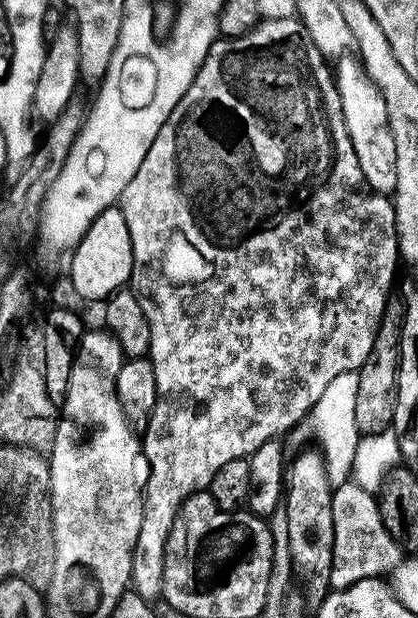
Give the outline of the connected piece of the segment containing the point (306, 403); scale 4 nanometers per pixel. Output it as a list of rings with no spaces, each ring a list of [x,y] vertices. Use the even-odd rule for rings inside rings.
[[[297,17],[263,19],[249,33],[237,38],[216,38],[189,89],[185,89],[181,101],[177,101],[165,125],[161,125],[157,137],[153,137],[153,145],[149,145],[145,161],[141,161],[137,173],[133,173],[133,181],[125,185],[117,204],[131,234],[133,269],[129,287],[137,301],[141,301],[141,309],[145,309],[145,317],[149,321],[147,355],[157,376],[157,401],[145,424],[147,432],[141,435],[143,452],[149,461],[149,481],[143,496],[141,533],[131,557],[130,581],[133,590],[148,601],[154,600],[154,595],[156,598],[163,586],[165,541],[184,501],[195,491],[208,490],[213,473],[217,473],[221,465],[234,459],[248,458],[261,449],[265,441],[279,439],[290,427],[297,426],[302,419],[304,422],[317,401],[321,401],[325,388],[335,378],[341,377],[341,373],[358,371],[365,357],[369,357],[383,317],[389,311],[387,298],[391,295],[395,266],[401,263],[394,205],[388,196],[373,193],[363,180],[361,165],[357,165],[357,153],[353,153],[353,141],[349,141],[349,129],[345,125],[332,68],[323,63],[326,63],[325,57]],[[143,255],[148,265],[160,267],[171,283],[143,283]]]

